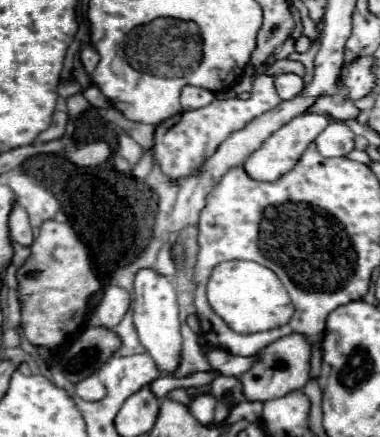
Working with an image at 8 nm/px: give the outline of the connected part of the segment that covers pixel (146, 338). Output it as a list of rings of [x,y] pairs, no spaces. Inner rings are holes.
[[[142,269],[136,273],[134,279],[134,327],[138,331],[140,343],[144,345],[146,353],[154,359],[156,367],[164,375],[172,375],[180,365],[180,321],[178,321],[178,303],[176,291],[168,277],[158,275],[152,269]]]

